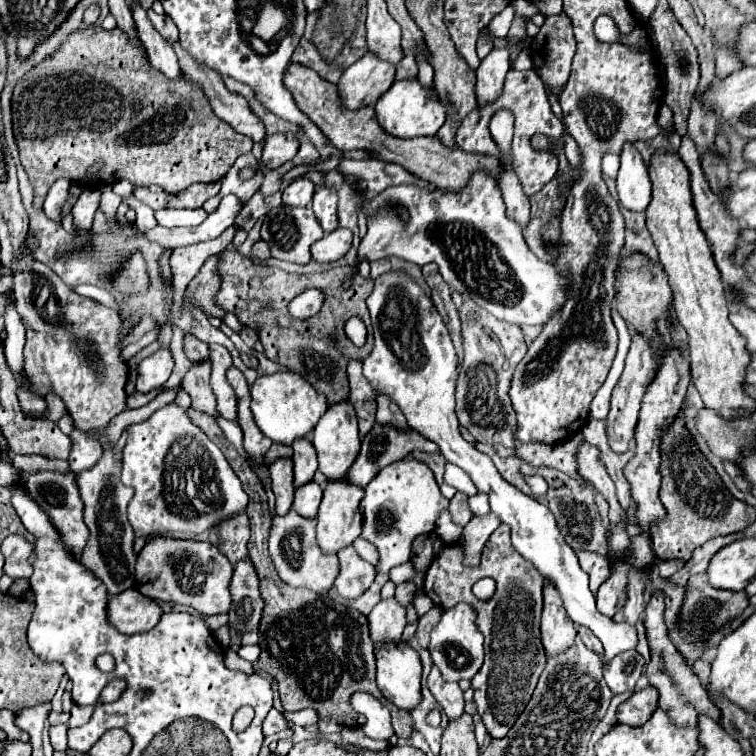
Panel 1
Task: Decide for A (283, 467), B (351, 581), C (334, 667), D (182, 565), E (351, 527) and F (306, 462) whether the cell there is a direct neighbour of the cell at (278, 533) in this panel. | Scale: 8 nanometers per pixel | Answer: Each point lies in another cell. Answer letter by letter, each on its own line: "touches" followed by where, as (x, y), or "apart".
A: touches (283, 515)
B: touches (338, 569)
C: touches (277, 571)
D: apart
E: touches (317, 543)
F: apart

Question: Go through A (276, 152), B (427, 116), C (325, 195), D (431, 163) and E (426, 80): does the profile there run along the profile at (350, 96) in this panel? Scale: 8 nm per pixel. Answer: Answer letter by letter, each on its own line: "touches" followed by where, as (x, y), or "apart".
A: apart
B: touches (384, 92)
C: apart
D: touches (349, 108)
E: apart

